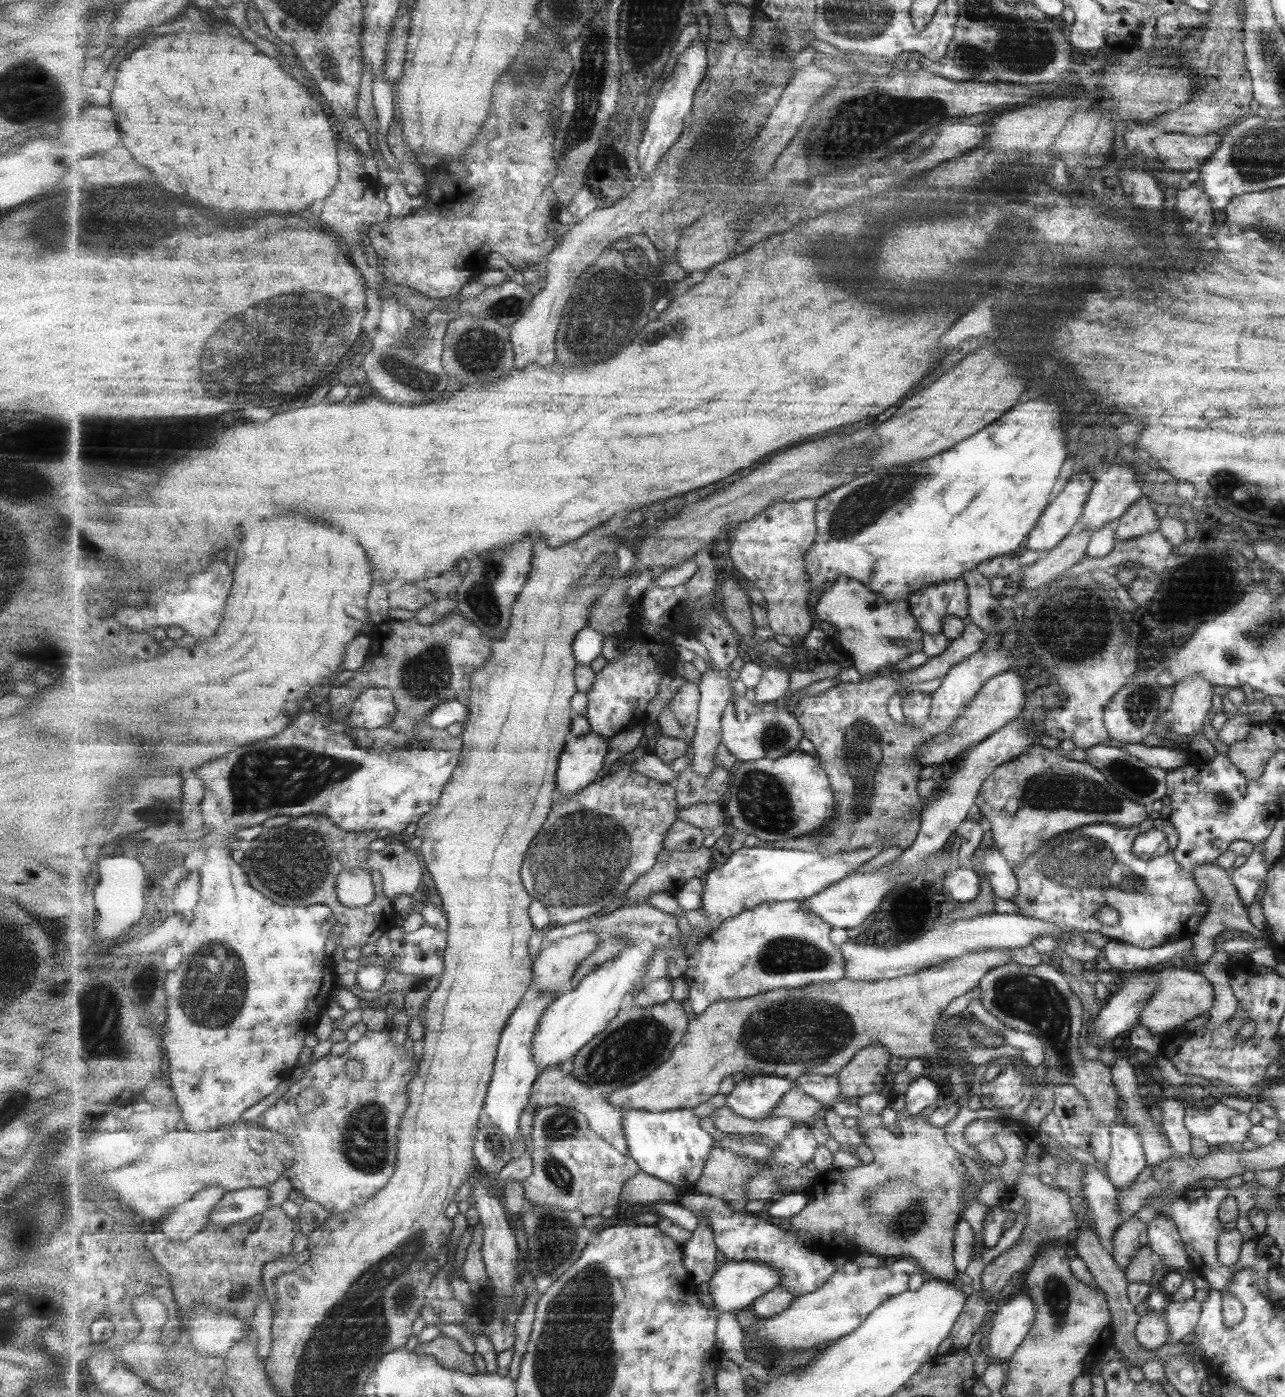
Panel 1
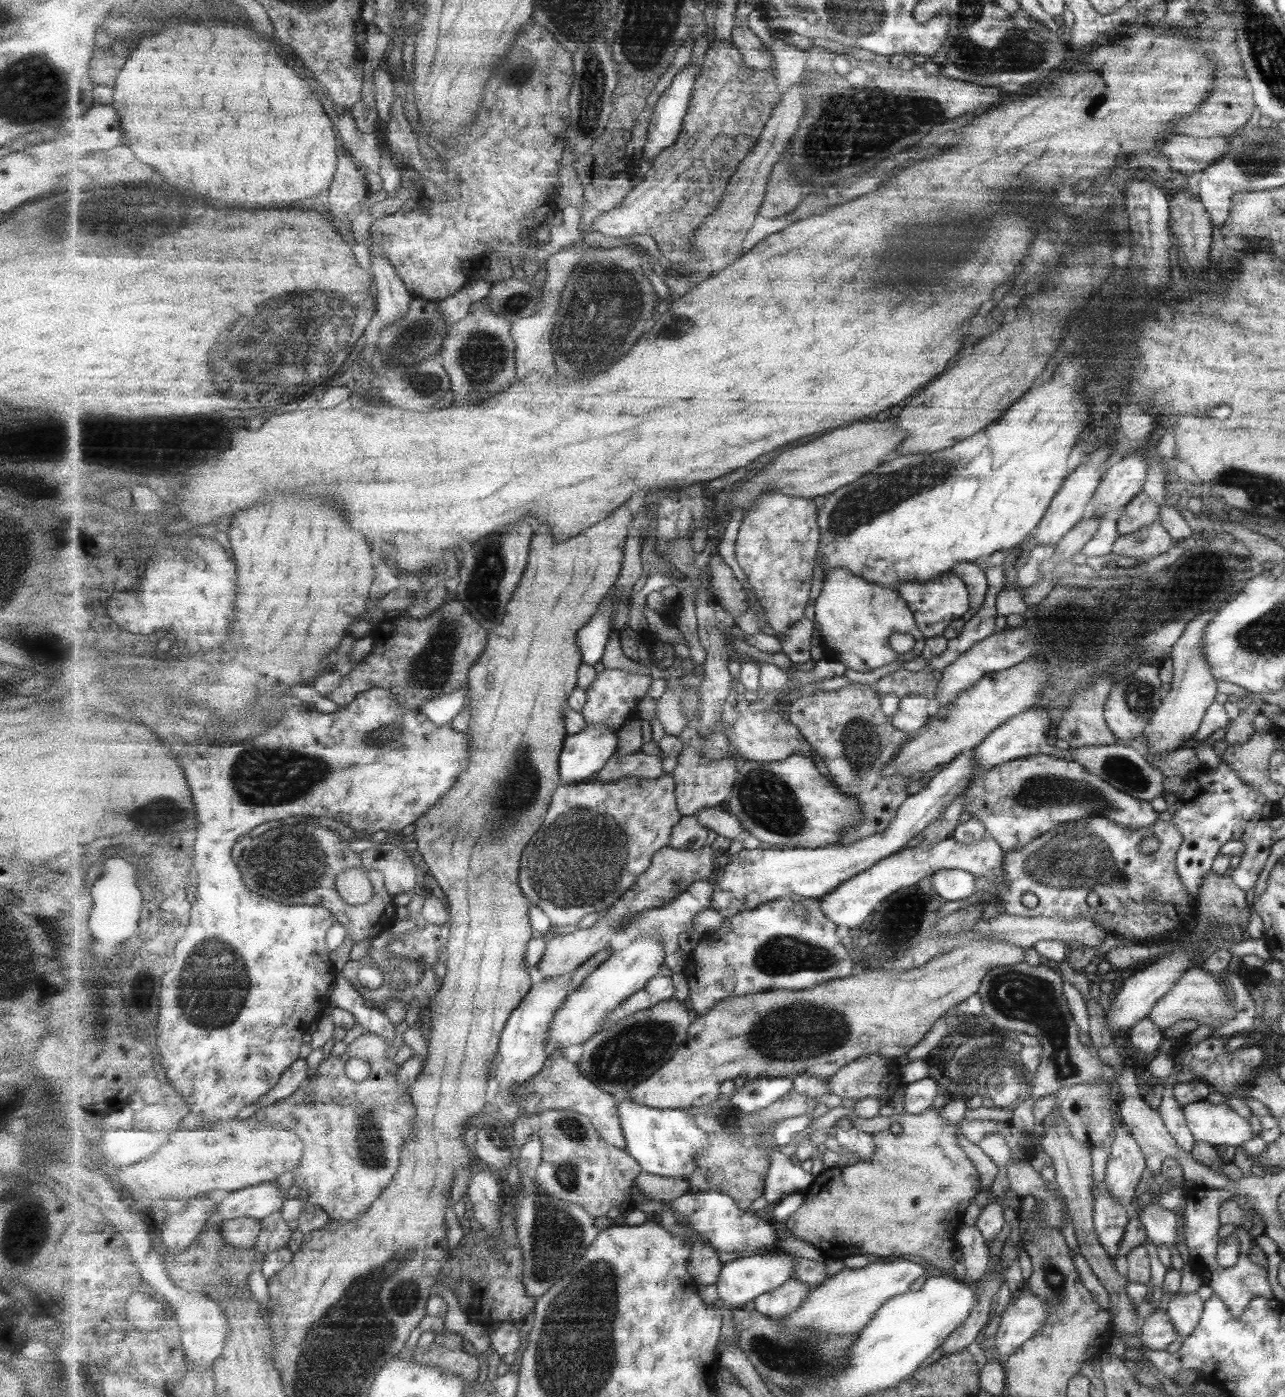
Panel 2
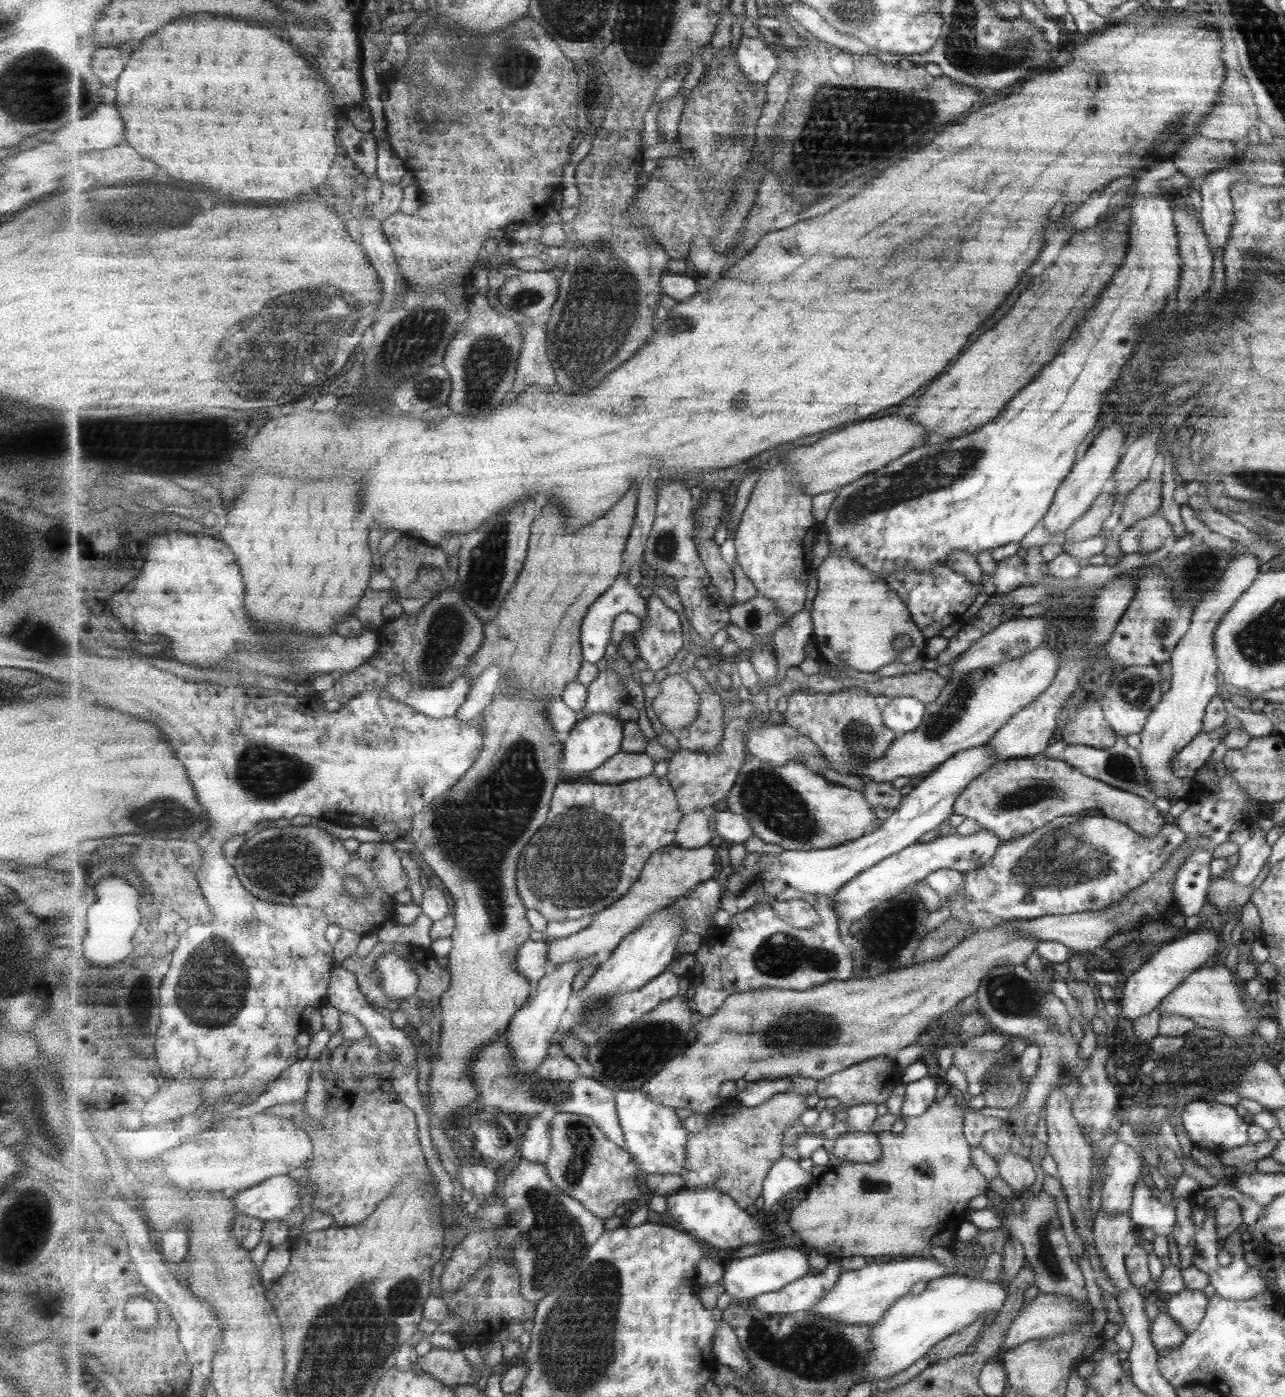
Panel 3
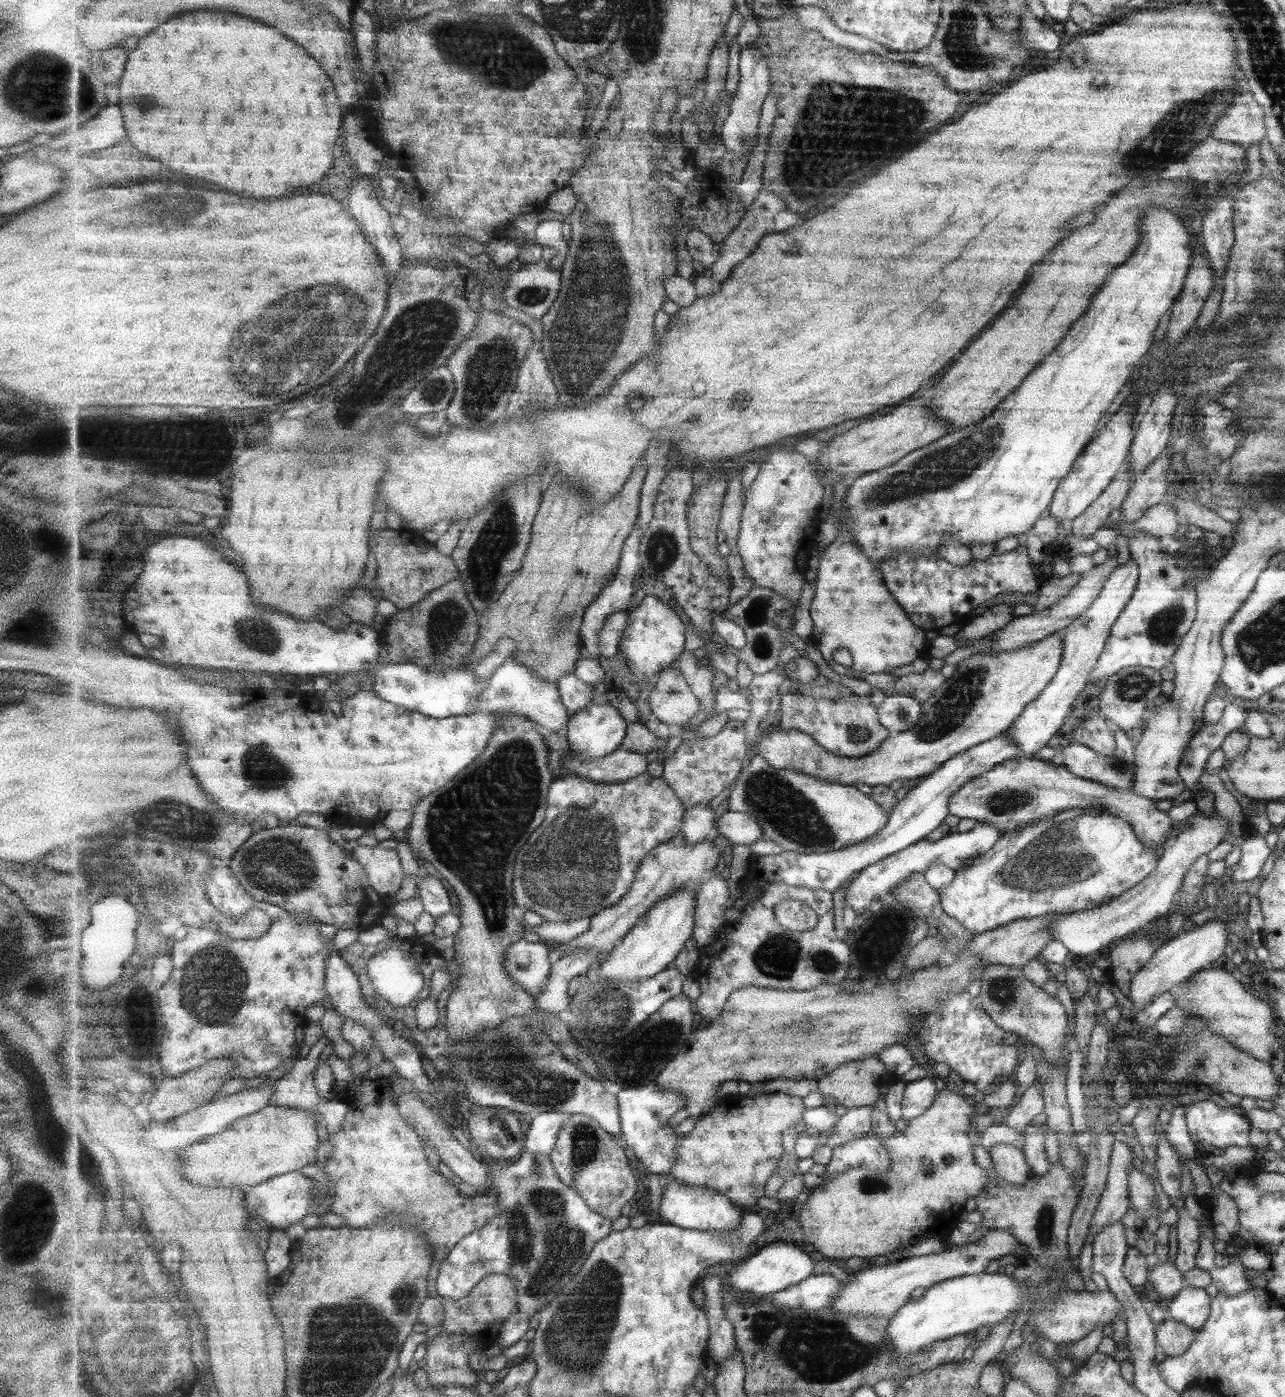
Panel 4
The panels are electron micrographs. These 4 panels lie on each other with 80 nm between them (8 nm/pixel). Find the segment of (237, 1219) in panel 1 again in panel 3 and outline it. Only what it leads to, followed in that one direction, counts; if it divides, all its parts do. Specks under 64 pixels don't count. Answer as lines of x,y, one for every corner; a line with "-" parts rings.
279,1175
232,1196
238,1215
247,1215
267,1223
283,1221
301,1208
304,1190
291,1175

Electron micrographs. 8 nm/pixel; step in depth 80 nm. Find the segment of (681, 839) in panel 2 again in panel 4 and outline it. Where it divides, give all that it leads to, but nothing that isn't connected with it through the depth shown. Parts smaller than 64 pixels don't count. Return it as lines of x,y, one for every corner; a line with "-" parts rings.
701,803
686,809
686,816
683,819
681,836
687,844
699,844
705,842
711,832
715,829
715,811
709,803

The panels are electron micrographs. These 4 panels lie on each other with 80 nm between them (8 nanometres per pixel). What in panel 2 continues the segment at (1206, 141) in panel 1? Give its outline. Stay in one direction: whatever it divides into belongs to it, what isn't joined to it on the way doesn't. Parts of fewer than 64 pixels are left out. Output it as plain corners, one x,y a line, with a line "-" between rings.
1169,134
1159,149
1167,157
1171,170
1188,176
1217,162
1227,152
1228,139

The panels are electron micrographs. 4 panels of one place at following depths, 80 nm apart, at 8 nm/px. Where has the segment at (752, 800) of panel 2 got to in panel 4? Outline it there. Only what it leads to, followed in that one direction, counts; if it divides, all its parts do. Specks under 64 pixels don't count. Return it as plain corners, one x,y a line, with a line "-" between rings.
757,755
734,784
728,799
728,809
756,816
763,827
766,840
775,842
784,851
804,853
831,853
869,841
886,828
890,814
868,794
850,785
815,779
797,771
776,770
764,756

